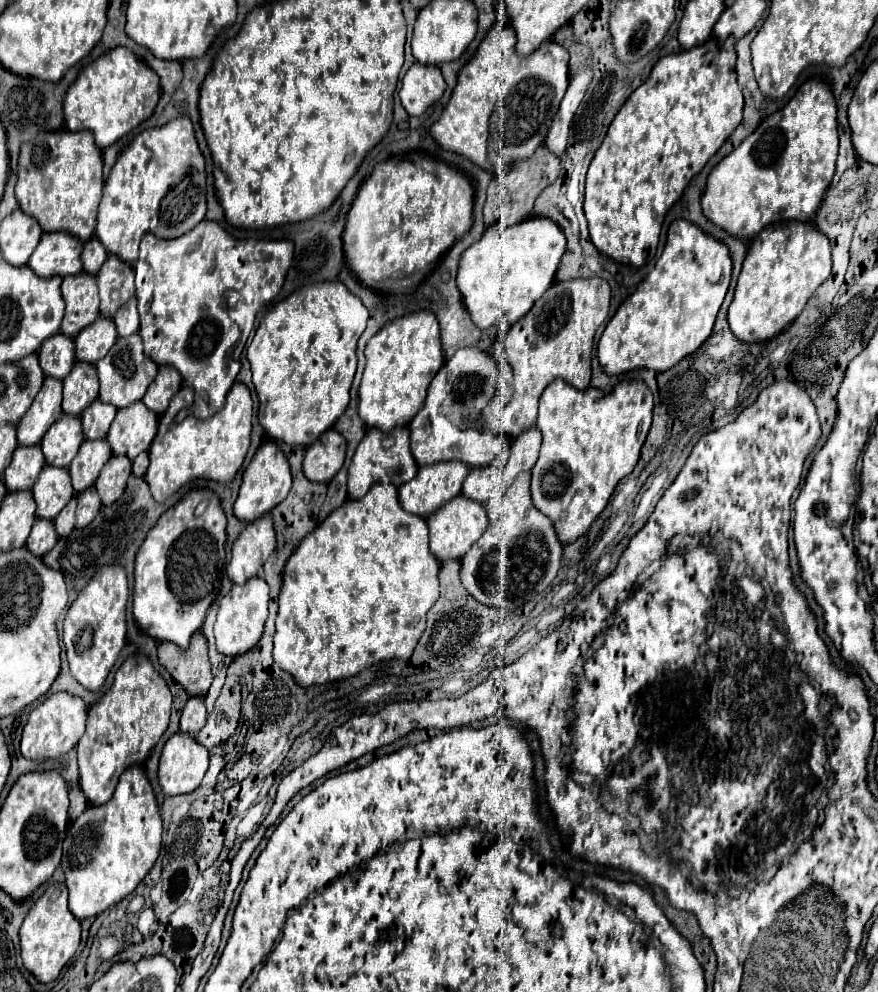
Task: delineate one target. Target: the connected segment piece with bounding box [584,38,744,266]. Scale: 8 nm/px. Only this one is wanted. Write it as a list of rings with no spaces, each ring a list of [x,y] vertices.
[[[712,38],[698,48],[660,58],[648,80],[636,88],[620,108],[586,174],[584,214],[588,218],[590,238],[602,254],[622,264],[642,266],[654,252],[668,208],[682,196],[688,182],[704,168],[742,120],[744,100],[736,84],[734,66],[734,38],[728,38],[724,44]]]

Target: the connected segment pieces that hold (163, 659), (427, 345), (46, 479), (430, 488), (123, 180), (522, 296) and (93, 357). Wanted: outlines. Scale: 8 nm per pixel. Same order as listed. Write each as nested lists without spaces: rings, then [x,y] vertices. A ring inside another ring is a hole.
[[[194,632],[186,650],[174,642],[160,642],[158,660],[188,692],[188,696],[204,696],[208,692],[212,684],[212,672],[208,660],[208,642],[202,632]]]
[[[430,310],[408,314],[384,326],[366,344],[366,368],[364,368],[360,392],[358,392],[360,396],[358,408],[360,408],[360,418],[364,420],[364,424],[372,428],[382,428],[386,432],[390,432],[390,428],[396,428],[396,426],[408,426],[410,420],[416,416],[416,412],[422,408],[426,398],[426,388],[436,376],[436,372],[442,368],[442,364],[444,364],[444,352],[440,346],[440,328],[438,328],[436,316]]]
[[[50,464],[44,466],[32,488],[32,494],[38,504],[36,516],[54,520],[54,516],[58,516],[58,512],[74,496],[68,468],[58,468],[58,466],[50,466]]]
[[[458,460],[422,466],[410,482],[398,488],[398,500],[406,512],[426,518],[460,494],[468,470],[470,466]]]
[[[178,116],[164,126],[140,132],[128,148],[124,148],[104,184],[104,194],[98,206],[96,238],[106,246],[108,254],[116,254],[126,262],[136,262],[140,238],[150,232],[158,238],[176,238],[192,230],[206,214],[206,162],[198,148],[196,134],[188,116]]]
[[[534,216],[514,226],[490,226],[460,258],[458,288],[472,322],[480,328],[494,324],[514,324],[528,314],[532,304],[554,282],[558,264],[566,252],[566,238],[554,220]]]
[[[100,316],[94,320],[94,324],[88,324],[76,338],[76,360],[96,364],[102,356],[106,356],[108,348],[114,346],[118,334],[114,328],[114,322],[110,318]]]

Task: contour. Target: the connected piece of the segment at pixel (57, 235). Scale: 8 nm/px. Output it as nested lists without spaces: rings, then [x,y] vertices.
[[[50,232],[42,234],[34,256],[30,256],[28,266],[36,276],[52,278],[52,276],[70,276],[82,272],[80,262],[82,244],[78,238],[68,232]]]

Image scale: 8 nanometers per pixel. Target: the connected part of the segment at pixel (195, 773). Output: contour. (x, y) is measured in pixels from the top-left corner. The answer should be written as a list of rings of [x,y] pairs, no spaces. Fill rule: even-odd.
[[[176,732],[164,744],[158,782],[168,796],[196,790],[208,770],[208,750],[192,736]]]

